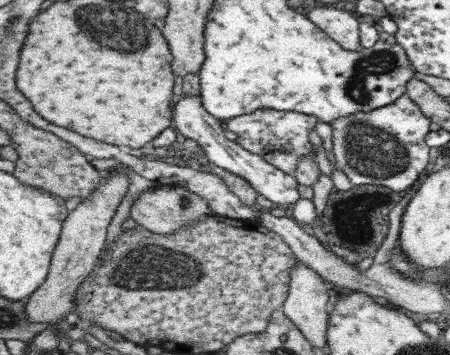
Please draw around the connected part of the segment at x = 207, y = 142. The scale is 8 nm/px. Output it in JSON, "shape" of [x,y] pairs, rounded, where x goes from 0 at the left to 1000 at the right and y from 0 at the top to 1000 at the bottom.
{"shape":[[[444,270],[402,273],[387,301],[384,358],[409,386],[433,394],[458,431],[469,465],[482,465],[509,485],[536,493],[549,513],[556,513],[573,546],[609,575],[613,594],[627,597],[631,580],[651,575],[664,558],[658,532],[662,513],[651,493],[611,473],[589,442],[540,417],[527,394],[513,397],[500,389],[491,338],[453,301]]]}

